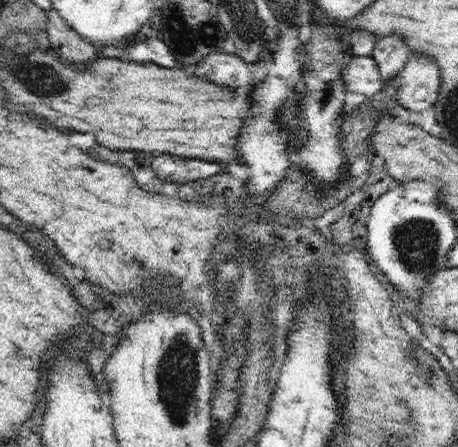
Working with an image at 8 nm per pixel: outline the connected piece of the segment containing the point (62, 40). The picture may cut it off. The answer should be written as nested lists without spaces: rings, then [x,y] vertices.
[[[54,7],[47,12],[47,33],[52,49],[60,58],[76,64],[98,58],[96,46],[80,38],[78,32],[72,30]]]

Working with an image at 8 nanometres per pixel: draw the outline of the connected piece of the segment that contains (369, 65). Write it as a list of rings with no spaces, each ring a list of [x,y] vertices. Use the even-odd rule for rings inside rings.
[[[353,56],[342,70],[342,81],[346,83],[346,91],[359,92],[373,97],[383,86],[380,82],[378,65],[371,56]]]

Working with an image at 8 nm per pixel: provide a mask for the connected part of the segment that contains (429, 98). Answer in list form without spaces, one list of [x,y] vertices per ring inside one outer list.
[[[412,54],[398,75],[398,104],[412,112],[422,112],[436,104],[440,90],[440,72],[438,64],[434,64],[434,58],[426,54]]]

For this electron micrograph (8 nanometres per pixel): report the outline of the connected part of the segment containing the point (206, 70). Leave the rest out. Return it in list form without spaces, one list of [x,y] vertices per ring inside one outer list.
[[[216,52],[206,56],[196,66],[196,76],[236,90],[253,83],[253,71],[249,63],[235,53]]]

